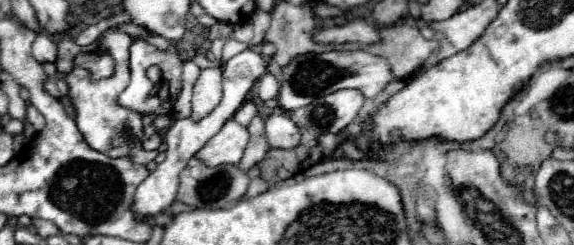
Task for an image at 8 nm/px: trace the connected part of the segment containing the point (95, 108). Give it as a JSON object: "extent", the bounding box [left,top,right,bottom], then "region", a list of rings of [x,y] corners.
{"extent":[66,29,158,165],"region":[[[108,29],[104,33],[104,41],[98,47],[98,51],[110,51],[114,55],[114,61],[118,63],[116,73],[110,79],[102,79],[98,83],[92,83],[88,79],[88,71],[86,69],[78,69],[74,67],[70,75],[66,75],[66,83],[70,87],[70,99],[72,105],[76,109],[76,125],[82,131],[86,143],[90,143],[90,147],[94,147],[96,151],[102,151],[110,157],[122,157],[122,155],[130,155],[136,163],[148,165],[150,161],[156,159],[158,151],[142,151],[142,115],[118,107],[116,105],[116,97],[118,93],[128,85],[130,81],[130,71],[126,67],[126,59],[128,59],[128,45],[132,43],[132,37],[126,33],[116,33],[112,29]]]}

